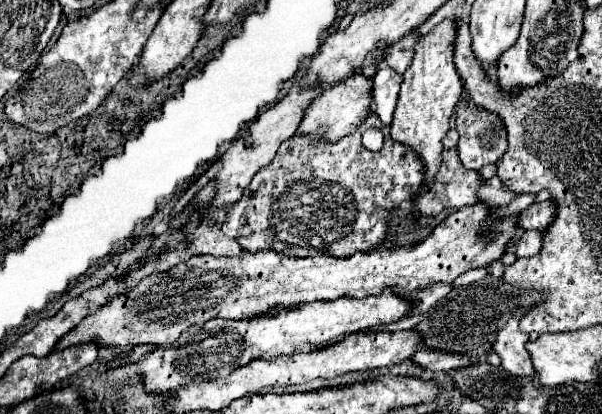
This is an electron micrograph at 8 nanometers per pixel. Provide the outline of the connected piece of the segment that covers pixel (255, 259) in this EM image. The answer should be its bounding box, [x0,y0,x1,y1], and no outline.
[56,203,516,349]

